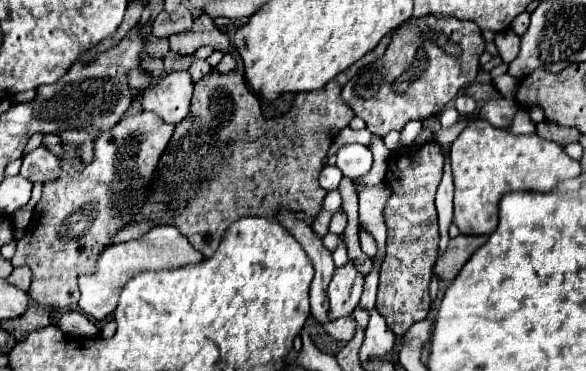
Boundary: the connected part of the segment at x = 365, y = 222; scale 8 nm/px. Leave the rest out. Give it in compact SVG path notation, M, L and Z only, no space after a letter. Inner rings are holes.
M384 184L360 190L360 226L372 234L378 252L386 252L386 224L384 224L384 204L388 198L388 188Z

